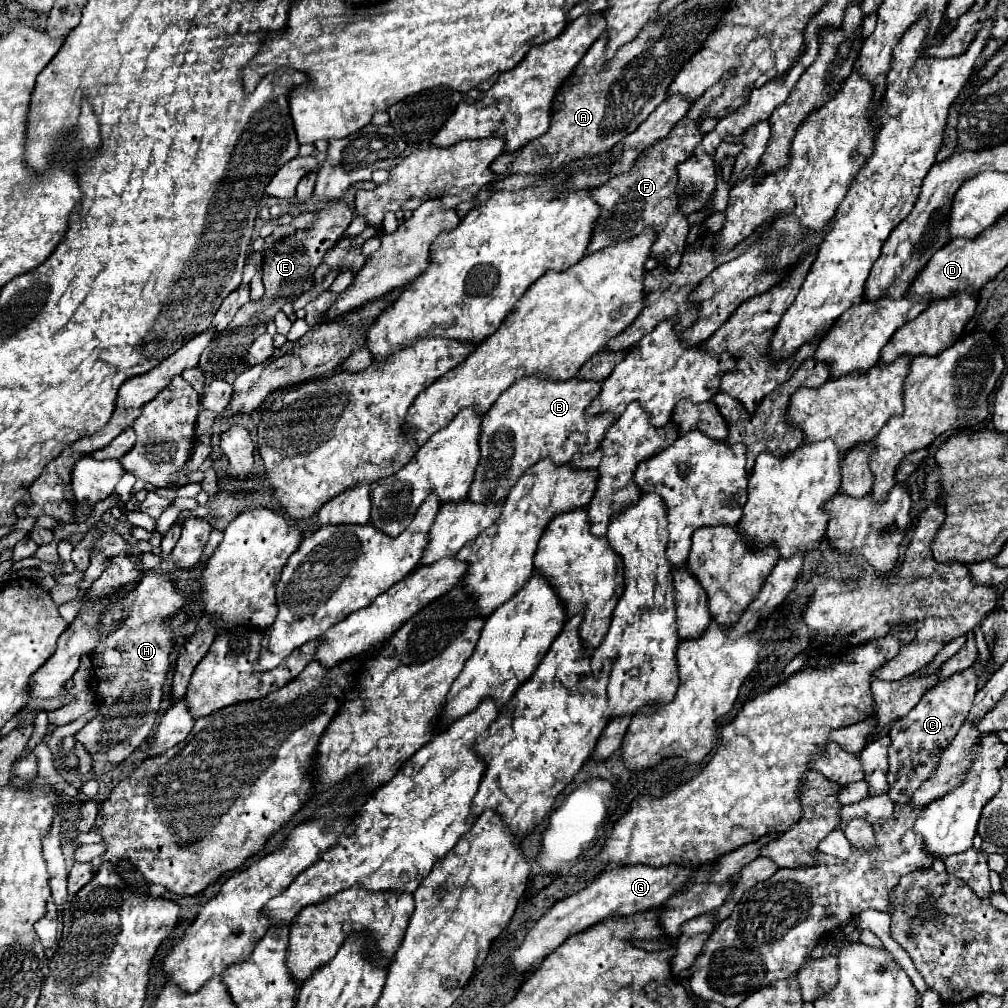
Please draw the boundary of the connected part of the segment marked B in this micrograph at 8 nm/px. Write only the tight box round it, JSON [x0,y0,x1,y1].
[469,378,613,502]

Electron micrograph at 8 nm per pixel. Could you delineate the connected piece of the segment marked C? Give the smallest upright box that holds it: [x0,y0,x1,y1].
[889,668,979,804]

